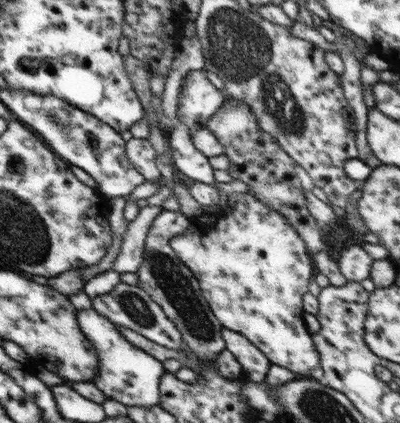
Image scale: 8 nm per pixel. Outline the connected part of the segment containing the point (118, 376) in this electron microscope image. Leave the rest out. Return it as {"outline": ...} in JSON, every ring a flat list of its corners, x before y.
{"outline":[[93,308,77,310,76,318,81,331,99,357,97,377,93,379,99,391,123,405,155,407,159,403,159,377,167,376,162,361,133,345,114,323]]}

